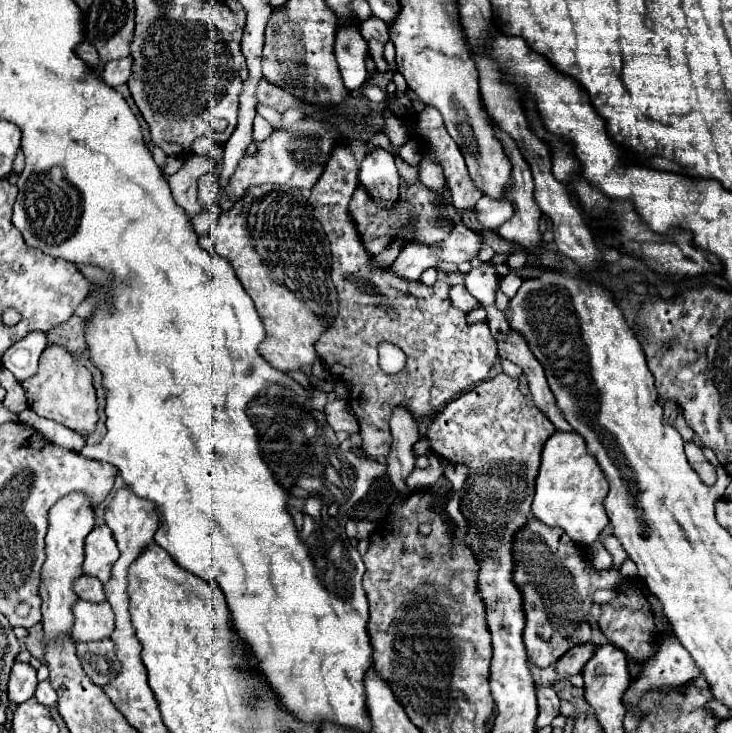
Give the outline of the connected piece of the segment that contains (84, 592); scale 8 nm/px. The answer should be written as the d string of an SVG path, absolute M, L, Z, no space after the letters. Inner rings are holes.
M84 574L84 578L80 578L80 582L76 582L76 594L82 600L88 600L88 602L94 602L94 604L106 602L104 584L98 578L92 578L92 576L86 576L86 574Z

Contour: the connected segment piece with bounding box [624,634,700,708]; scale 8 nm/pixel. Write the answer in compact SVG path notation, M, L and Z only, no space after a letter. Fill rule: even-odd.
M666 634L658 640L658 652L644 662L640 674L624 692L624 708L638 708L640 698L654 688L684 686L696 676L700 676L700 670L692 664L690 654L674 634Z

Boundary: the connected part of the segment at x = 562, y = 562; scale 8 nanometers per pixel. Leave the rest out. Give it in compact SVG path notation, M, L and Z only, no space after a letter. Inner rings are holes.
M536 518L528 520L528 524L516 532L512 556L512 578L522 594L522 608L526 614L526 652L532 664L544 668L564 656L572 646L588 642L592 636L588 614L594 604L594 592L618 590L624 578L618 570L596 570L582 546L572 542L560 528L544 526Z

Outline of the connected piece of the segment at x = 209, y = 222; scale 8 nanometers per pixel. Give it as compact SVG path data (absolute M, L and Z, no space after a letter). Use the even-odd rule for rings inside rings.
M212 204L212 206L208 206L206 210L203 210L198 216L194 217L194 226L196 226L196 230L200 232L198 236L202 236L202 234L209 234L211 230L216 228L216 224L218 224L218 216L221 214L222 208L220 208L220 204Z

